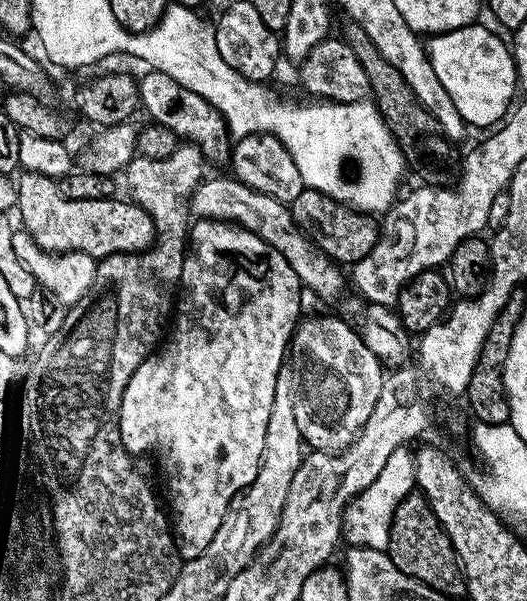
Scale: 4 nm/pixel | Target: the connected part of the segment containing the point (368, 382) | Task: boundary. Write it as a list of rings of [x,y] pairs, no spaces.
[[[307,315],[296,324],[289,346],[289,368],[295,382],[293,415],[297,415],[297,431],[312,450],[338,453],[358,435],[373,407],[377,407],[377,395],[381,395],[381,383],[385,376],[384,366],[377,355],[364,343],[360,330],[346,325],[339,317]]]

